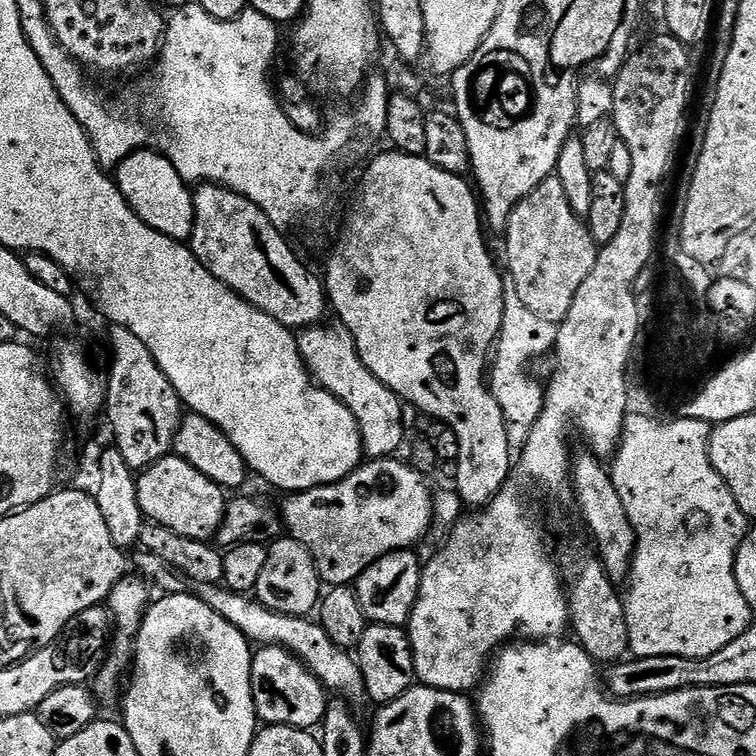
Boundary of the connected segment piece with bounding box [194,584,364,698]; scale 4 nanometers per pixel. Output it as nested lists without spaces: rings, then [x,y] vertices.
[[[215,584],[195,585],[194,594],[202,602],[209,604],[222,618],[226,618],[226,622],[233,624],[253,645],[279,646],[288,652],[293,652],[319,678],[320,683],[324,685],[329,693],[335,694],[337,692],[340,695],[337,697],[340,698],[348,698],[344,696],[358,696],[358,698],[364,696],[364,679],[360,673],[360,667],[355,662],[353,653],[334,646],[334,642],[330,642],[330,638],[315,619],[302,616],[283,616],[266,606],[262,606],[251,595],[242,592],[232,592],[226,587]]]

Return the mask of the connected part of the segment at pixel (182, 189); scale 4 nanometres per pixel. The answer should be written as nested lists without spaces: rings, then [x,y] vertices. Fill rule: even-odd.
[[[151,147],[131,152],[114,170],[114,179],[122,198],[131,206],[138,218],[146,222],[154,230],[166,234],[171,240],[188,242],[192,240],[194,230],[194,202],[193,189],[188,181],[174,170],[168,157],[159,150]]]

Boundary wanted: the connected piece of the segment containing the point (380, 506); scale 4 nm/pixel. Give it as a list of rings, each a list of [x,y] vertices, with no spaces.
[[[385,458],[382,460],[369,459],[367,462],[361,463],[359,468],[355,468],[345,480],[339,480],[336,484],[320,484],[316,488],[311,488],[305,492],[294,492],[285,499],[288,501],[284,504],[284,512],[282,508],[283,527],[286,529],[287,535],[291,537],[291,539],[298,541],[302,546],[306,546],[308,551],[311,552],[314,562],[316,563],[318,574],[325,585],[355,585],[356,579],[365,572],[375,560],[391,552],[411,549],[427,535],[428,528],[431,526],[432,522],[432,501],[434,492],[433,489],[428,489],[427,482],[418,474],[420,472],[417,471],[411,463],[408,464],[403,464],[400,458]]]

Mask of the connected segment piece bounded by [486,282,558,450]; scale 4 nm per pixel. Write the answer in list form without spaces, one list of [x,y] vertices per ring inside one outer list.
[[[505,283],[500,335],[494,341],[494,355],[486,383],[492,389],[494,402],[498,402],[502,410],[502,418],[506,418],[506,438],[514,450],[523,448],[526,438],[530,438],[530,430],[534,430],[534,422],[538,422],[544,409],[545,385],[535,384],[528,377],[528,371],[539,356],[547,352],[549,355],[555,349],[557,327],[554,322],[546,322],[538,314],[533,314],[522,298],[518,298],[518,290],[514,290],[512,283]]]

